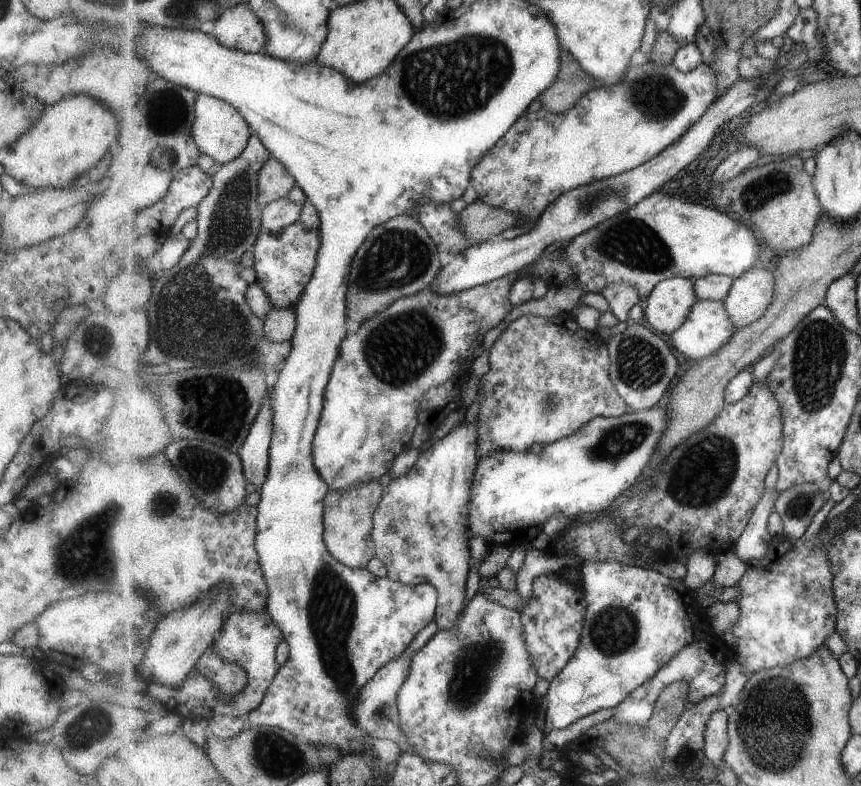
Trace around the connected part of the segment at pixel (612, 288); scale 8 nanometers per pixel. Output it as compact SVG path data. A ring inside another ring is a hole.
M625 283L609 285L602 294L608 301L609 311L621 322L630 323L631 310L637 304L643 305L640 292Z

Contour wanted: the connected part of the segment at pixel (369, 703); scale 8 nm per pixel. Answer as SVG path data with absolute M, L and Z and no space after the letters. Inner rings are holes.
M414 654L405 655L396 658L385 665L377 674L362 687L360 699L356 709L350 712L352 720L358 726L364 729L372 738L383 738L383 740L392 740L398 745L402 753L415 753L415 745L411 742L409 735L405 732L404 726L400 720L400 710L398 708L398 694L406 679L412 658Z

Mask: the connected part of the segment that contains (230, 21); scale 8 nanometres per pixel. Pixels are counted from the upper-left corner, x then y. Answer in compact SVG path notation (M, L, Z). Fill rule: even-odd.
M249 3L225 9L214 22L214 34L221 44L246 53L265 53L268 30Z

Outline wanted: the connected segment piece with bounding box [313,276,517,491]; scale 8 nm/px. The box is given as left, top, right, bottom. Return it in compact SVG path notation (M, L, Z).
M507 276L452 293L438 293L438 286L431 283L418 293L396 300L387 310L345 337L325 391L324 411L313 447L317 468L331 491L346 491L379 479L390 472L397 456L411 449L411 438L423 418L424 395L433 387L451 381L456 372L461 373L468 356L476 356L474 347L480 343L483 346L475 360L485 358L490 346L485 342L486 335L511 314L510 296L516 278Z

